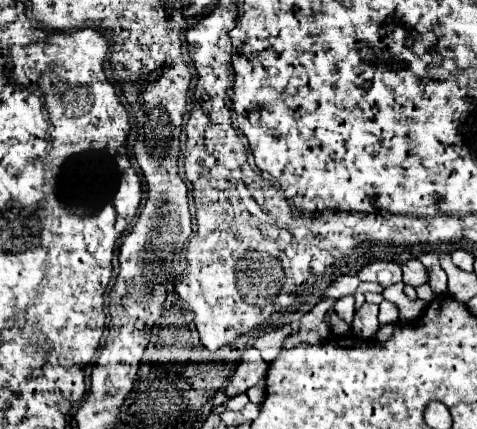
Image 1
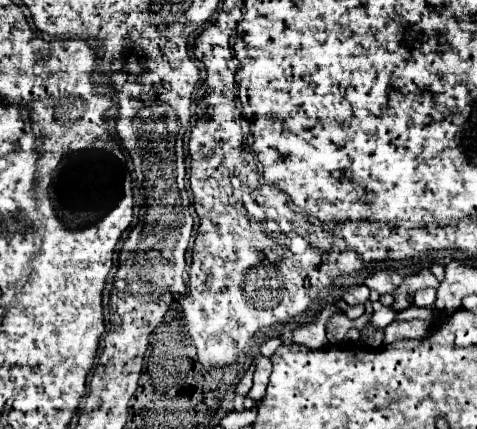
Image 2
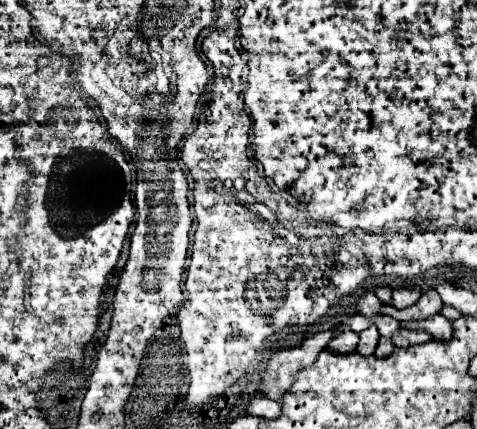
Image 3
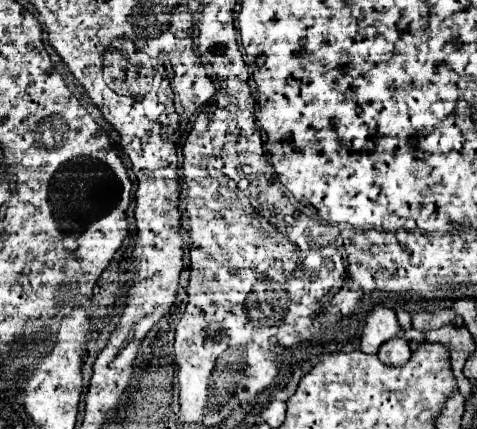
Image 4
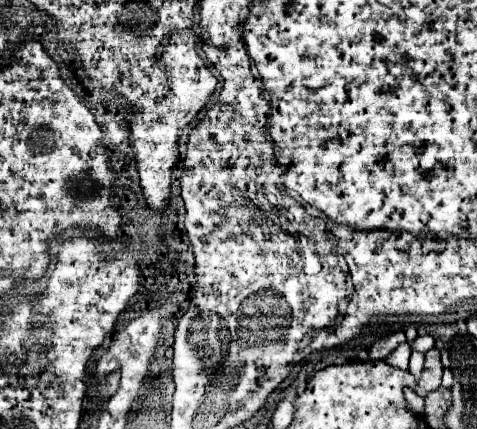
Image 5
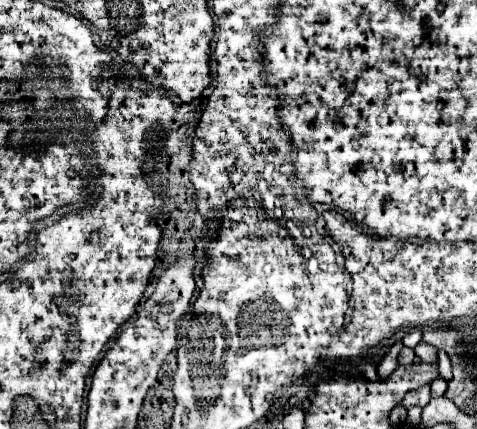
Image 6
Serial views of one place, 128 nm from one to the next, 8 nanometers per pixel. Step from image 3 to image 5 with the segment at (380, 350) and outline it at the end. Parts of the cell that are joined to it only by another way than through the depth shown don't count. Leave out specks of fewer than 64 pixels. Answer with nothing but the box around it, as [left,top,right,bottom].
[386,342,412,370]

